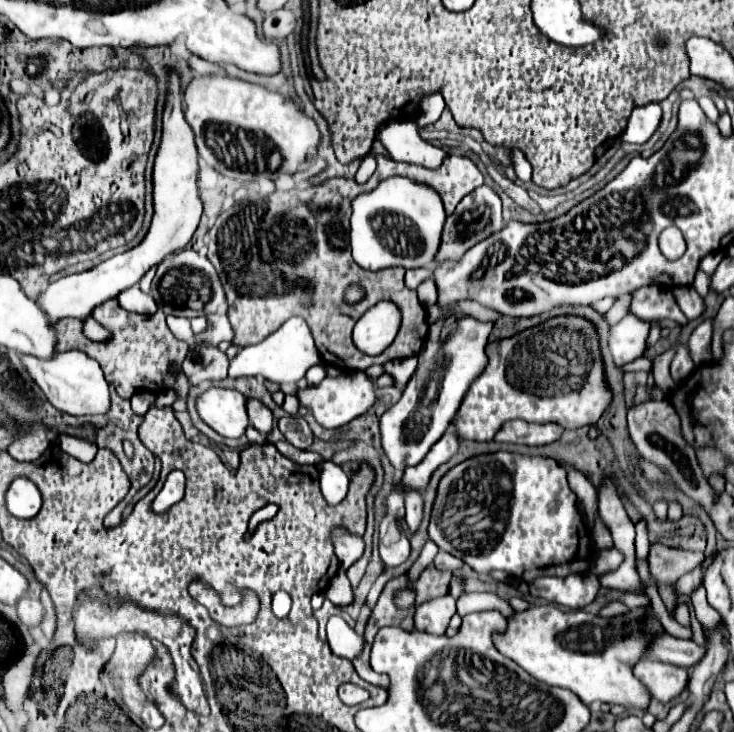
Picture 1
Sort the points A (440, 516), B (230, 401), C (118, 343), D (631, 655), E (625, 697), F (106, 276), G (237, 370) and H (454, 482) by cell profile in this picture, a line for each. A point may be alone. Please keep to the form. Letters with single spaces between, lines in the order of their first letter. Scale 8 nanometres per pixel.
A H
B
C
D E
F
G

